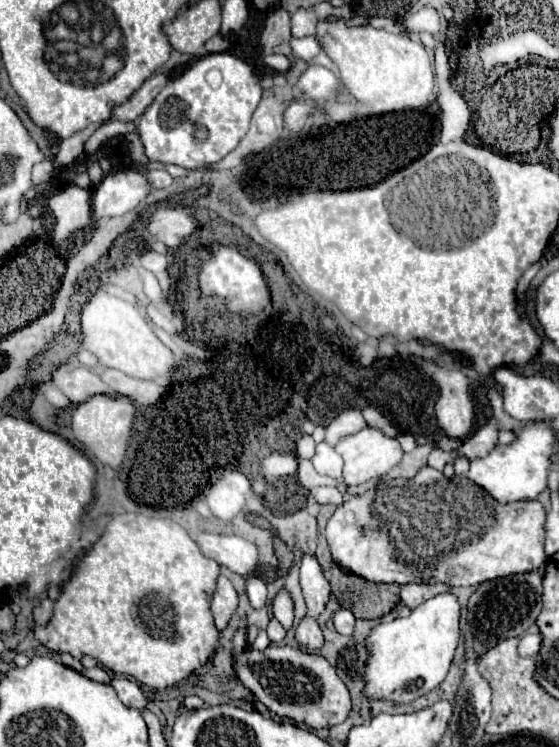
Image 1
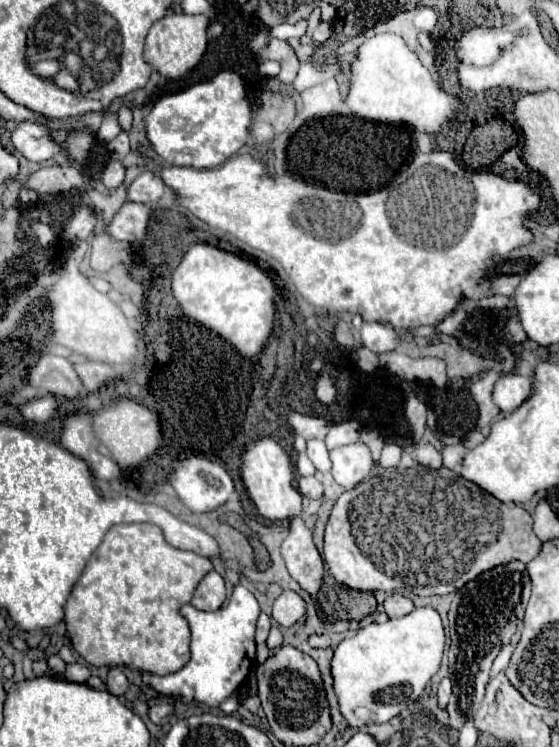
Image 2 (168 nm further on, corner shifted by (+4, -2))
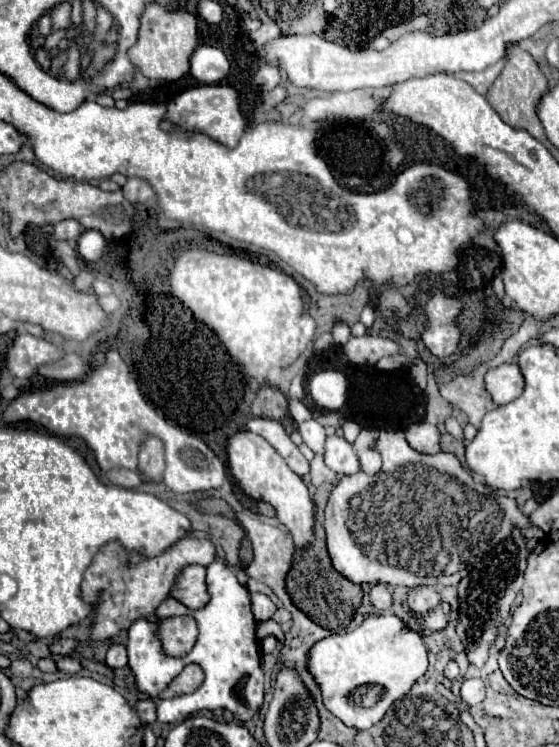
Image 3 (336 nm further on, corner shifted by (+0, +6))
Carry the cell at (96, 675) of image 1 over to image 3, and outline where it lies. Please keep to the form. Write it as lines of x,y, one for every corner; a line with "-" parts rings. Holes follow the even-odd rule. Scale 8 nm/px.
57,656
55,662
57,662
57,668
61,672
67,672
67,674
77,674
77,672
83,670
81,662
77,658
73,658
73,656

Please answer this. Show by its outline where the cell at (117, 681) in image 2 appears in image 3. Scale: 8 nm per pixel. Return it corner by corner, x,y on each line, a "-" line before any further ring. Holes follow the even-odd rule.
113,644
107,650
107,666
113,668
113,670
119,670
119,668
127,666
127,650
125,650
125,646

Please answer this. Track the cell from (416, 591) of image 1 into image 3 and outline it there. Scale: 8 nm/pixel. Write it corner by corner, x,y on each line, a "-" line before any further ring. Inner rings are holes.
375,584
369,594
371,594
371,602
375,608
389,610
393,606
393,596
391,596
389,588
385,588
385,584

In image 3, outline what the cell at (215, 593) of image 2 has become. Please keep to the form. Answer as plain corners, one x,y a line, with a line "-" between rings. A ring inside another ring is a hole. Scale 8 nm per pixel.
187,566
177,584
171,590
171,596
181,600
185,606
197,610
207,606
209,594
207,594
207,568
205,566

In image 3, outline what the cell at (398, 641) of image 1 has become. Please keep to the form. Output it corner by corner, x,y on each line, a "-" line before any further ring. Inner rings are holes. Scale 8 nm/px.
369,616
351,632
335,632
319,640
309,654
309,670
315,676
325,706
347,726
367,730
427,672
429,656
423,636
407,626
401,616

